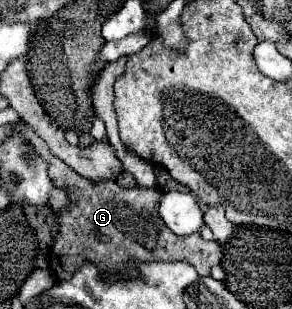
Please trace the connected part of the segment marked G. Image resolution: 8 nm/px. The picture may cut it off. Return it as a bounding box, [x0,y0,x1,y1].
[18,124,222,282]

